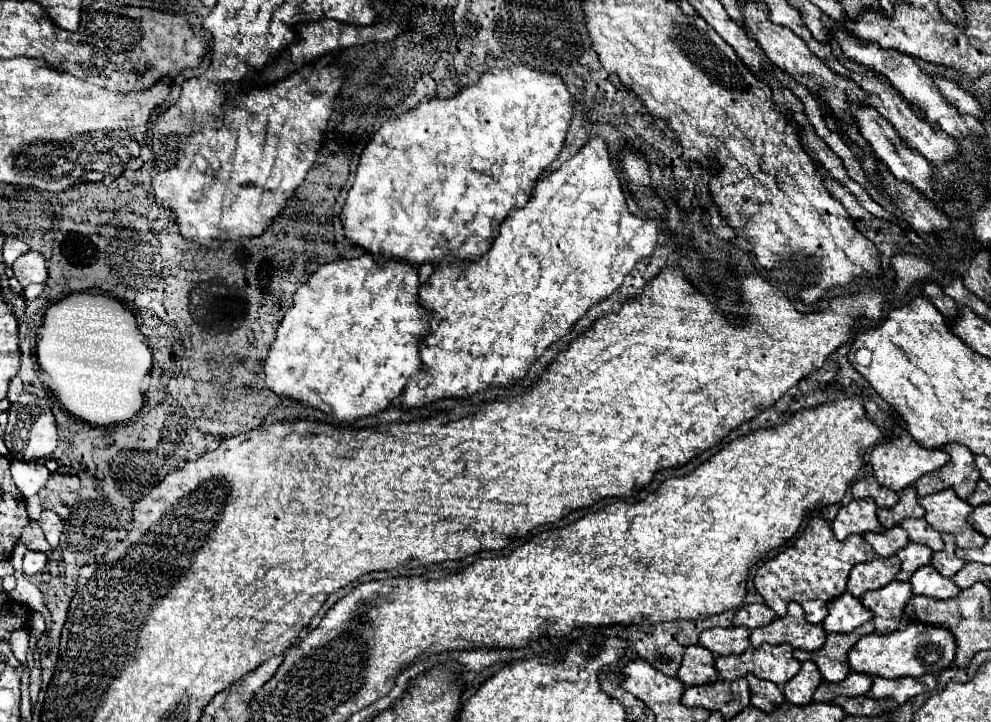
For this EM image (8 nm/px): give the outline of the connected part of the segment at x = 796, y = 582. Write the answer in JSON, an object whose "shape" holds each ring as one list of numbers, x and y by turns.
{"shape":[[812,518,804,528,804,534,790,548,782,550,758,568,754,586,762,594,766,606,772,608,778,616,784,616,788,602,794,600,804,608,808,622,820,624,828,616,828,602,846,592,850,570,858,562,870,562,872,558,874,550,864,540,864,536,848,536,848,540,840,542,836,540,828,522,822,518]]}

